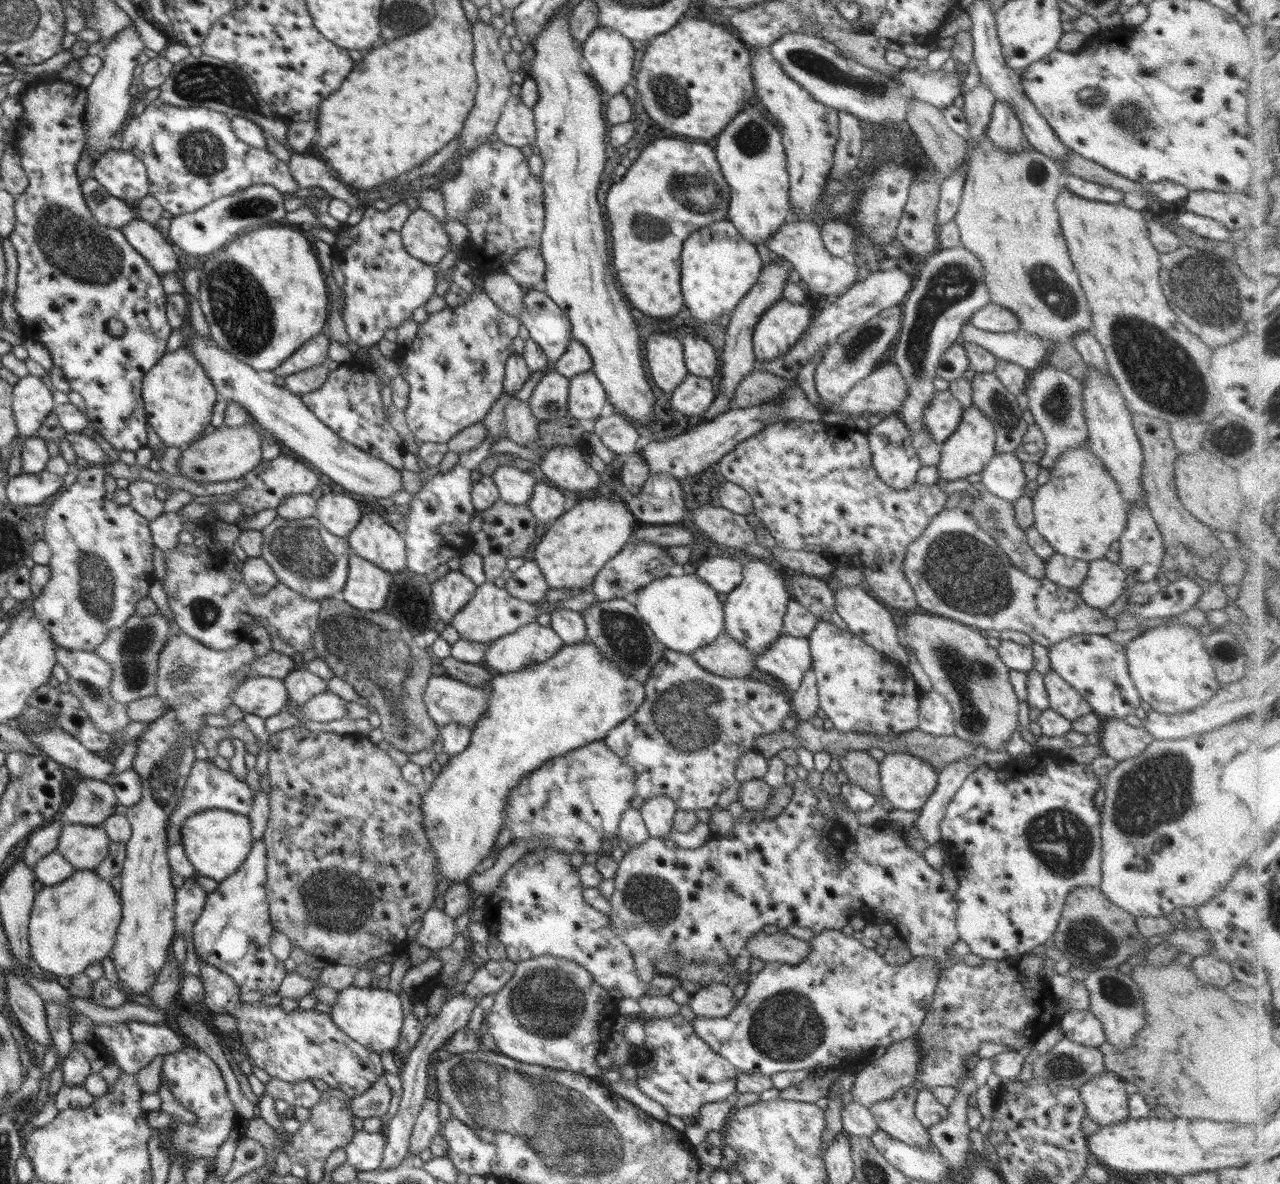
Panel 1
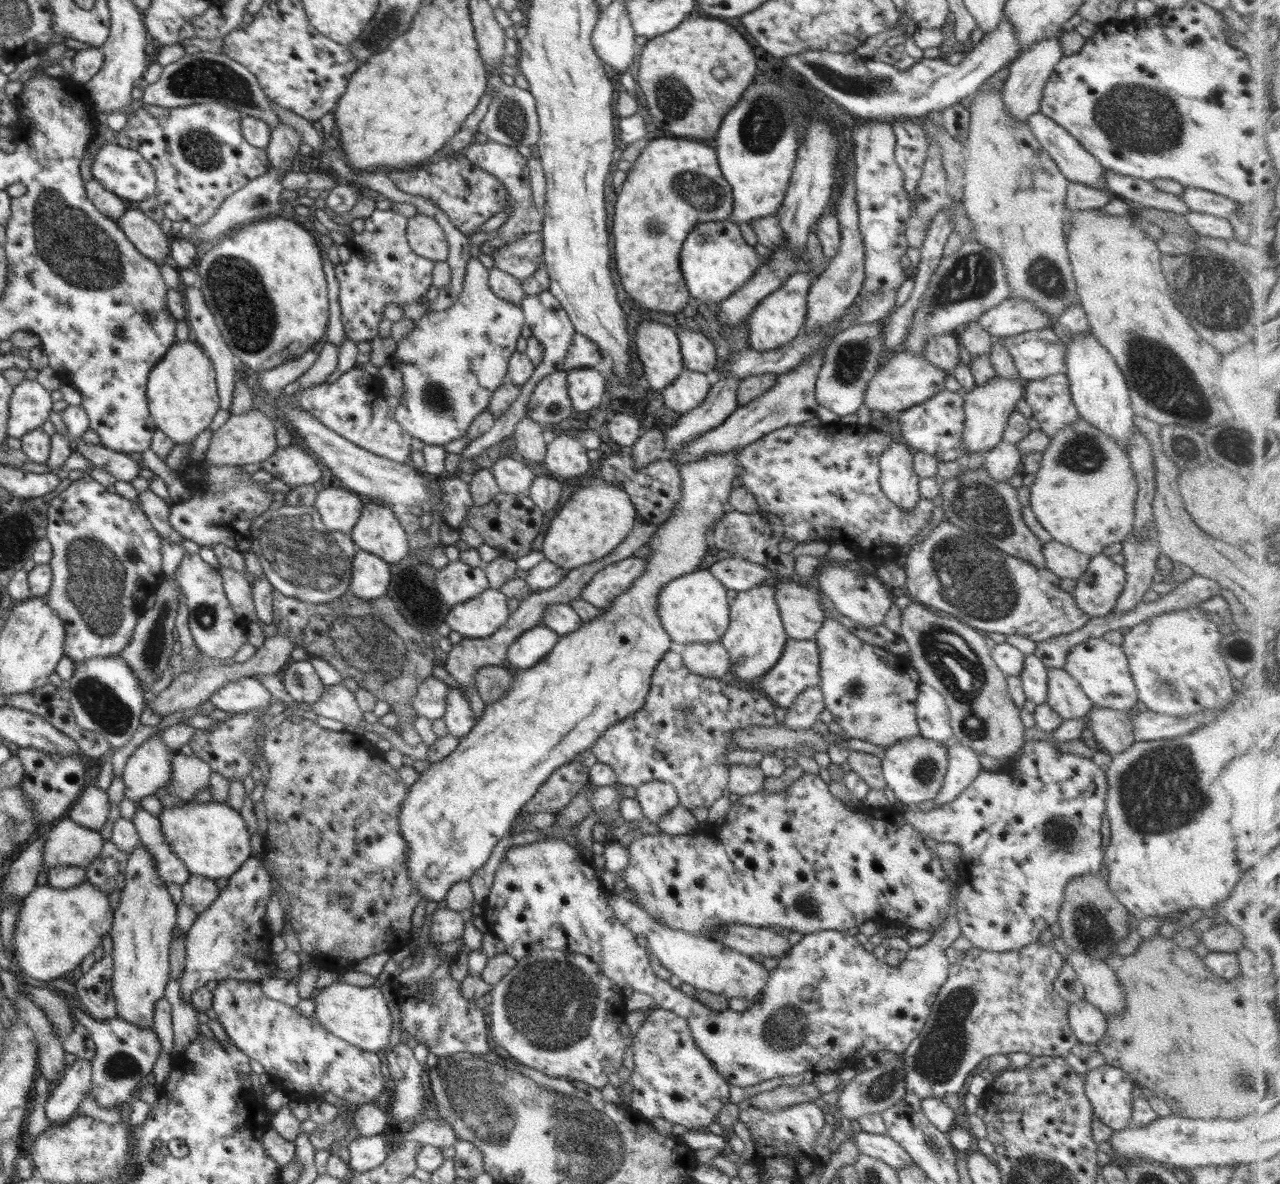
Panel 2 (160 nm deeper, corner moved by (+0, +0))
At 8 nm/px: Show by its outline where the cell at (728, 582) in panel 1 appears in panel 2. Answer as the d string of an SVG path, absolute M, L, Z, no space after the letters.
M740 555L724 558L708 570L728 589L752 590L763 582L774 585L778 577L768 567L744 560Z

